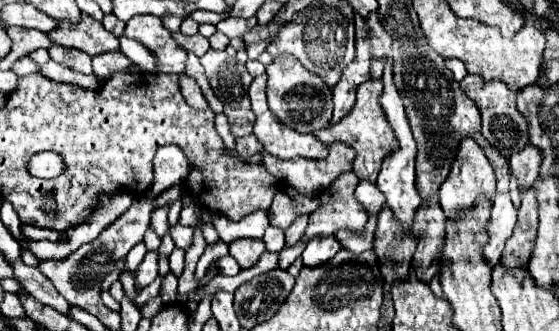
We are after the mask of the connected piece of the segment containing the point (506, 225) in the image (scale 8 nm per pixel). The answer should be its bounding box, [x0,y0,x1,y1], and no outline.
[485,194,517,266]

